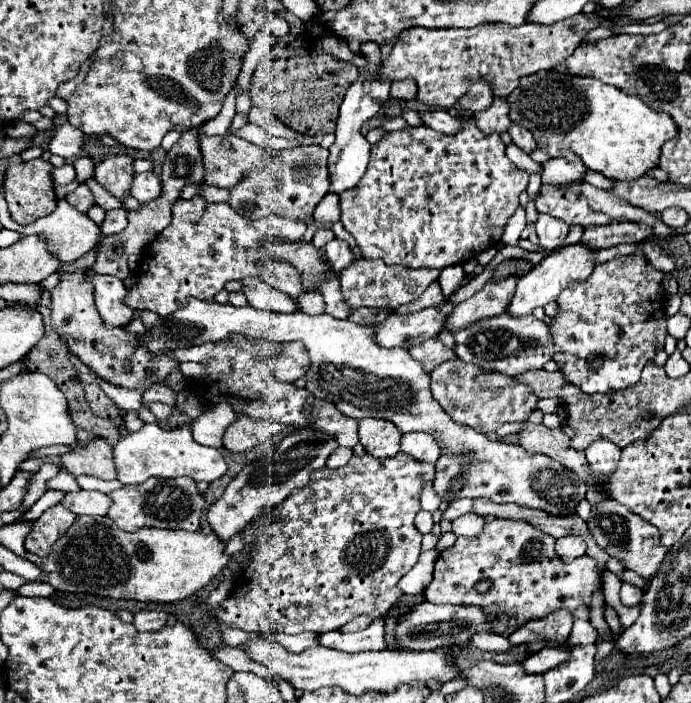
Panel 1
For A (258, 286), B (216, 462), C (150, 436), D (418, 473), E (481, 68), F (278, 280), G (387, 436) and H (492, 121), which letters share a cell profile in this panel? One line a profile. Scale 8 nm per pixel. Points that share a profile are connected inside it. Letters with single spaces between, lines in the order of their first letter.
A
B C
D
E
F
G
H

